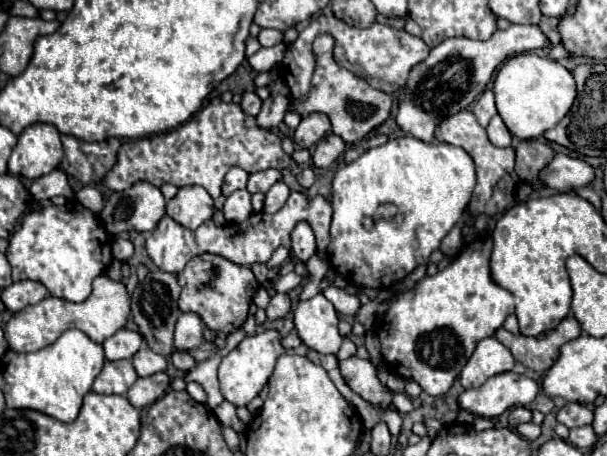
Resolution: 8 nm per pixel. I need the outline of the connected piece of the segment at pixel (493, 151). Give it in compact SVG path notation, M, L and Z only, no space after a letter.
M459 111L457 115L451 115L447 119L443 119L437 129L435 129L435 137L439 141L445 141L445 143L451 143L451 145L457 145L457 147L463 147L473 163L475 163L475 171L477 171L477 185L475 185L475 191L473 191L473 197L469 201L469 207L467 211L473 213L475 217L479 213L485 213L489 217L497 217L501 215L503 211L511 209L515 205L515 199L513 199L513 193L515 193L515 187L517 187L517 177L515 177L515 171L513 171L513 165L515 165L515 151L511 147L495 147L491 145L491 141L487 139L487 133L485 129L477 123L475 115L471 111Z

